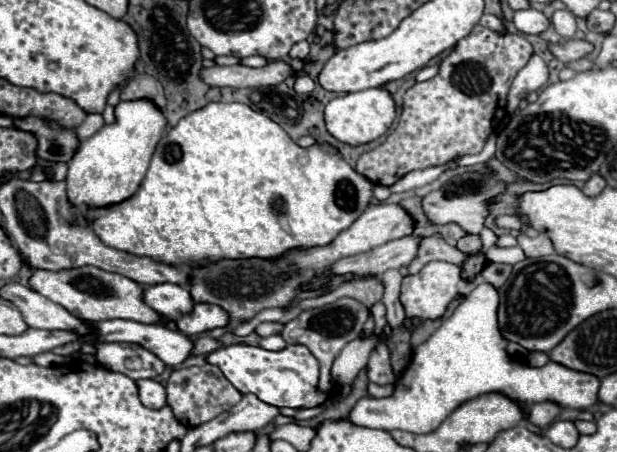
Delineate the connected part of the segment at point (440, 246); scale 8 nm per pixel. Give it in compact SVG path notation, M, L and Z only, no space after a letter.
M428 236L422 242L418 260L414 260L412 268L408 268L408 274L416 274L420 270L420 266L424 266L426 262L432 262L432 260L446 260L450 264L462 266L466 260L466 254L460 252L458 248L448 246L440 236Z

